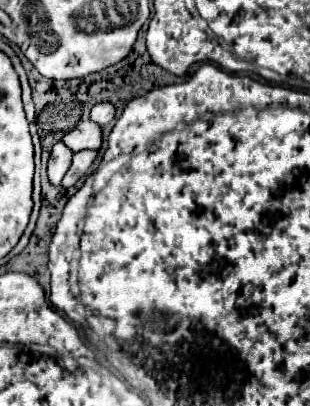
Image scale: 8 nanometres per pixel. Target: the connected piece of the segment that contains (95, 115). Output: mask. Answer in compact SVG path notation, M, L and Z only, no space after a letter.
M104 101L104 103L98 103L98 105L92 107L90 119L92 121L98 121L100 125L106 125L106 123L110 123L114 119L114 115L116 115L116 107L112 103Z

